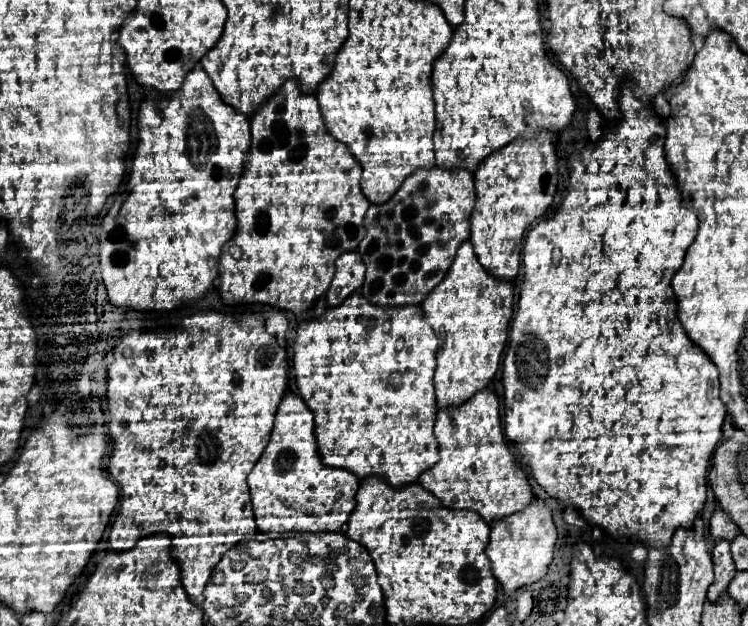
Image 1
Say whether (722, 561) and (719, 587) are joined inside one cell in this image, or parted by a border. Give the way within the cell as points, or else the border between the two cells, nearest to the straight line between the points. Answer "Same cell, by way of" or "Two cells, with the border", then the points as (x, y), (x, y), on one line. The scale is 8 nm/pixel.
Same cell, by way of (725, 574)

